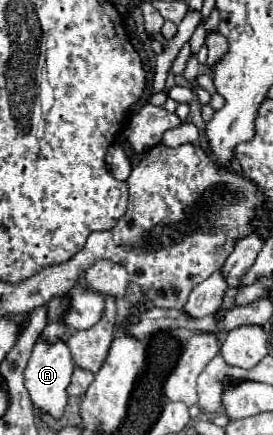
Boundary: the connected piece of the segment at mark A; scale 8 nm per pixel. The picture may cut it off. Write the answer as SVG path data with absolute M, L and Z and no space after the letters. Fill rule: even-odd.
M39 338L33 346L33 354L31 354L29 364L25 368L25 386L31 394L33 404L39 410L49 412L51 416L59 418L65 410L65 404L67 404L67 386L71 382L73 370L75 370L75 366L73 366L71 352L69 352L65 340L57 340L55 344L49 344L43 338Z

